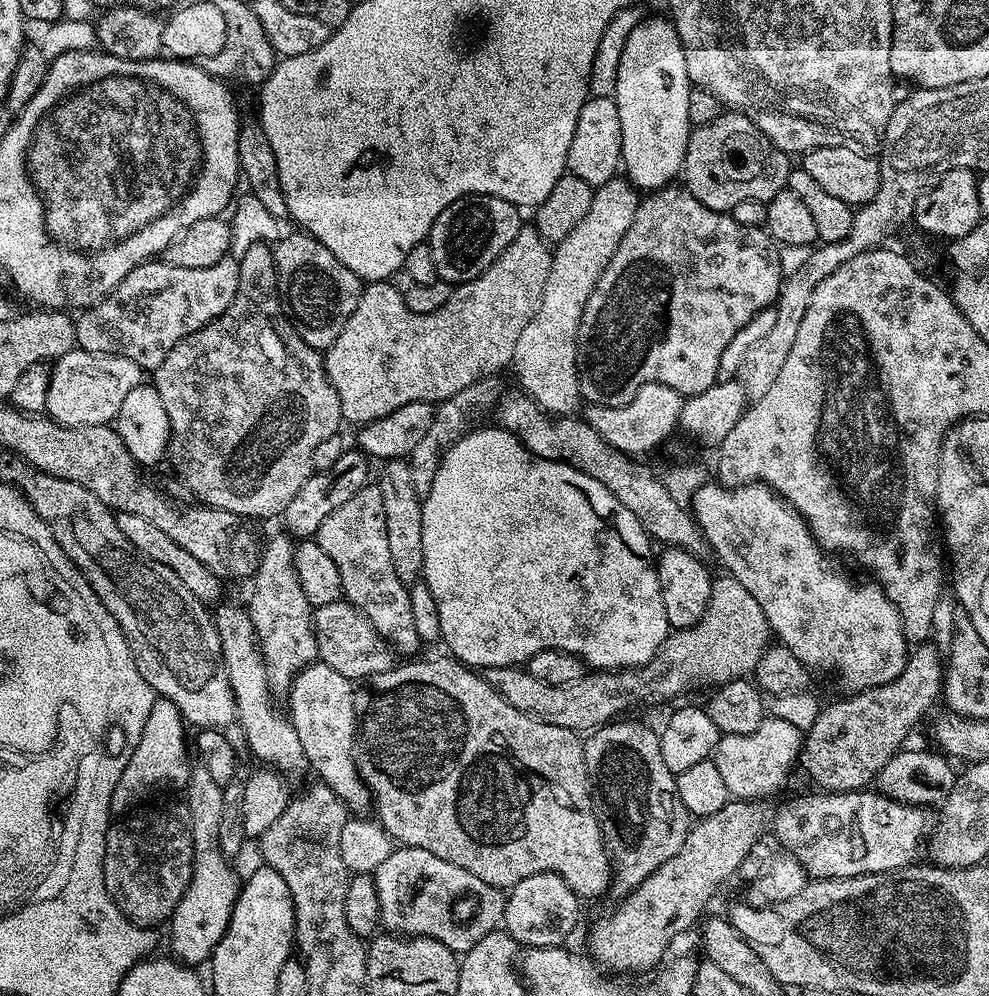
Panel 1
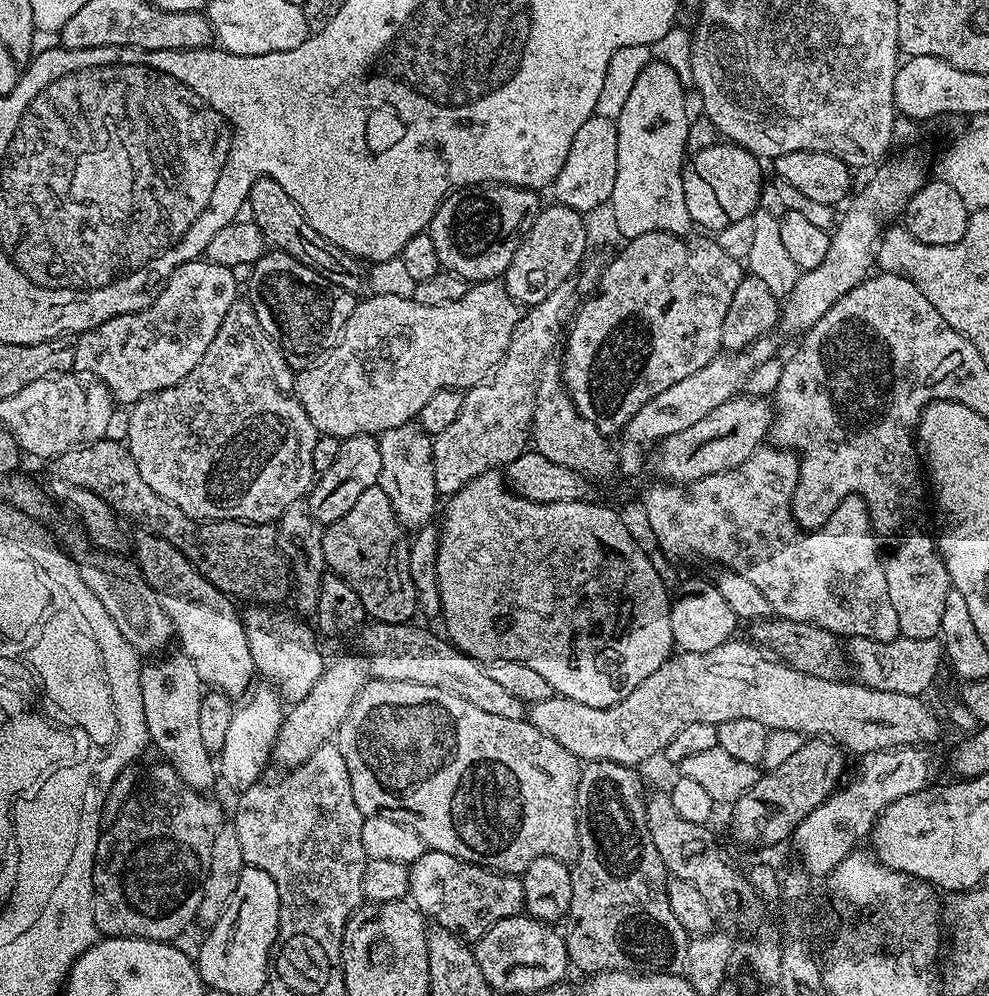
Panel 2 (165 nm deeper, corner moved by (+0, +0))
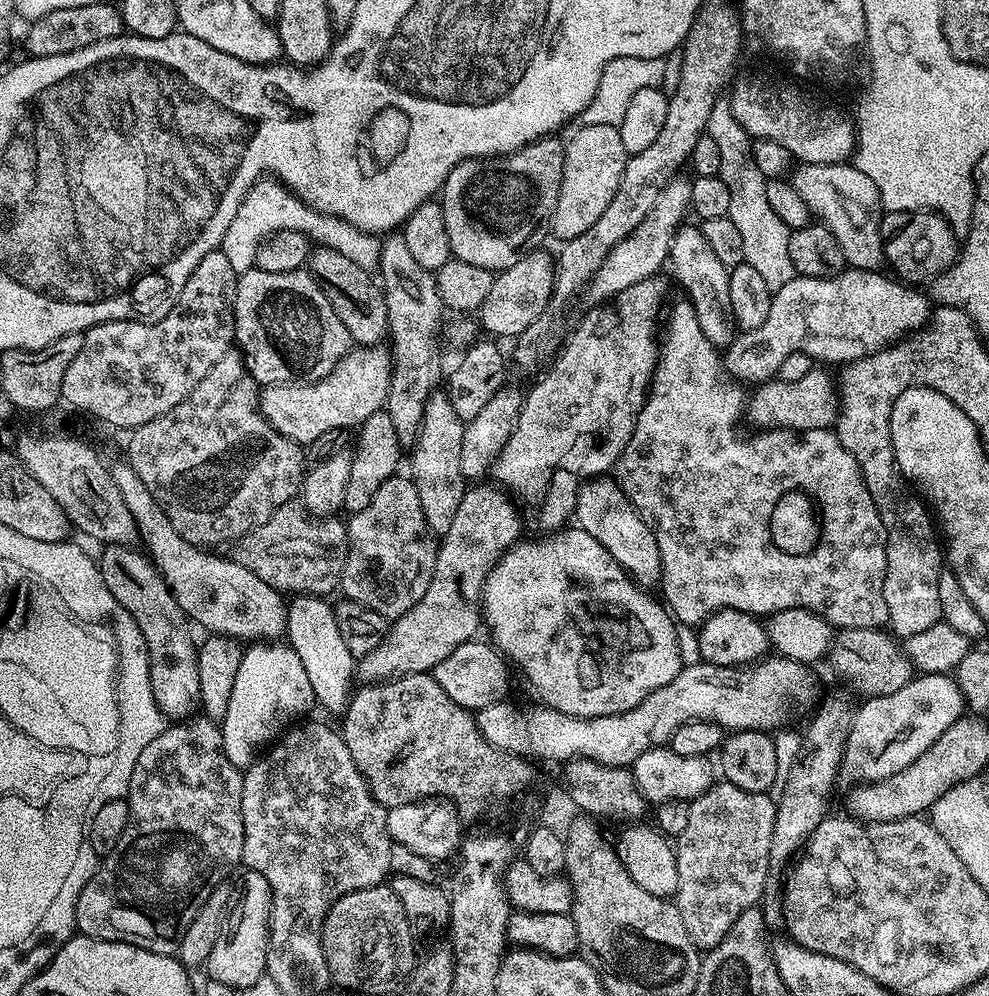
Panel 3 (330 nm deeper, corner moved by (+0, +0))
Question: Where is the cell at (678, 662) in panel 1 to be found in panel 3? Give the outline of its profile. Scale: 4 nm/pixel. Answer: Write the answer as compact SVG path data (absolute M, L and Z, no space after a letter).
M878 628L839 629L831 640L831 647L826 655L826 664L829 664L833 674L838 679L845 680L860 695L860 698L894 694L894 690L902 690L902 686L906 686L914 675L914 670L908 663L907 657L902 653L897 641L887 631Z

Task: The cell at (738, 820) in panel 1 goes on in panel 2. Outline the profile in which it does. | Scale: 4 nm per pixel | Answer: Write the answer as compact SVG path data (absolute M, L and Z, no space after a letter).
M827 738L805 739L802 750L790 754L790 758L786 758L786 762L782 762L782 766L765 771L759 782L731 805L733 830L752 848L768 848L771 844L787 841L802 822L802 818L806 818L806 814L810 814L810 810L822 806L822 802L826 802L826 798L836 791L841 783L840 775L844 772L843 755L845 756L845 753L840 745L833 744Z

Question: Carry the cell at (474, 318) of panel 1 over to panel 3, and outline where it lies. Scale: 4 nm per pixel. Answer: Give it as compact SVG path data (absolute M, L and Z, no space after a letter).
M380 346L353 347L321 380L287 380L263 385L260 413L276 430L301 446L312 444L318 434L326 434L326 430L331 428L359 429L370 414L381 411L387 405L392 385L394 357L387 347L376 347Z

